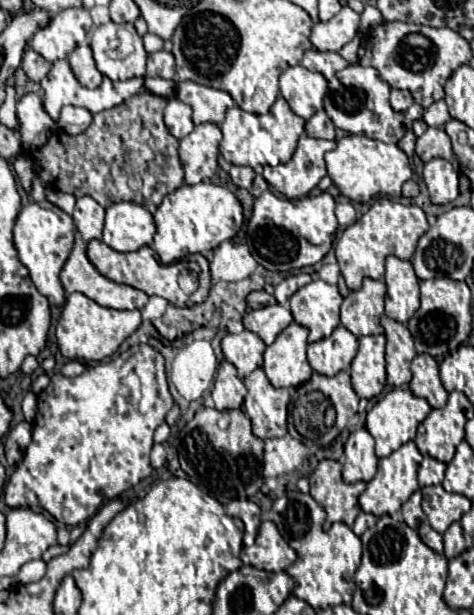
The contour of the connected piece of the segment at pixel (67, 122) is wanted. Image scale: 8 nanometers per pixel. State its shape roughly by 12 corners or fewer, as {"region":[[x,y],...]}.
{"region":[[64,107],[58,129],[80,135],[92,123],[82,107]]}

